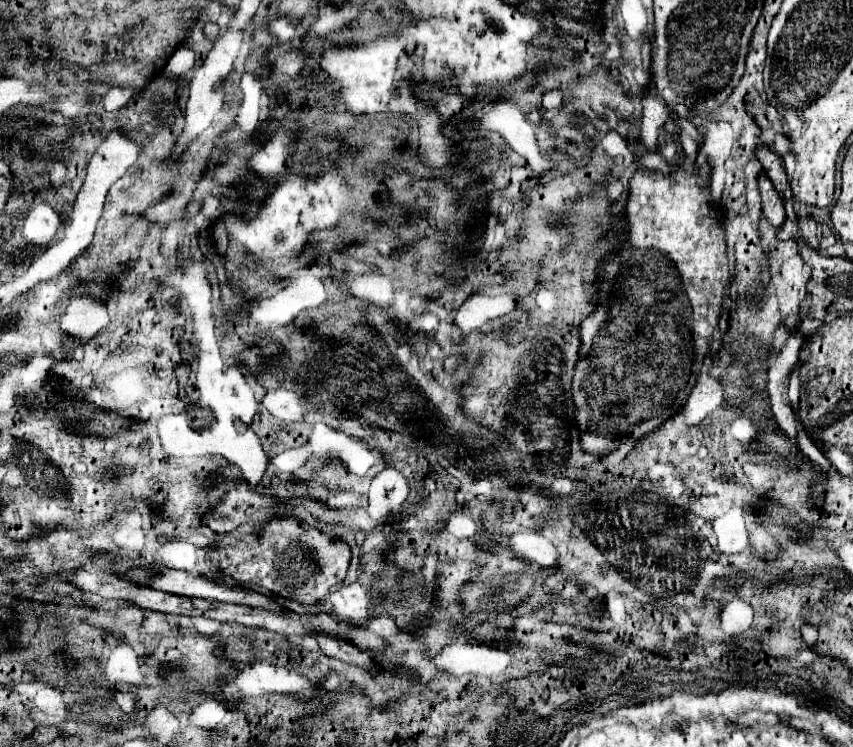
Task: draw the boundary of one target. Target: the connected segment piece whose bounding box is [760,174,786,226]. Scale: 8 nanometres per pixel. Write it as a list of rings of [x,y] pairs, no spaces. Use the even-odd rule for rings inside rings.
[[[762,174],[760,178],[760,192],[762,192],[762,206],[764,206],[764,216],[768,218],[770,224],[780,226],[782,220],[786,218],[786,212],[782,208],[782,198],[778,196],[778,192],[772,188],[772,182],[766,174]]]

